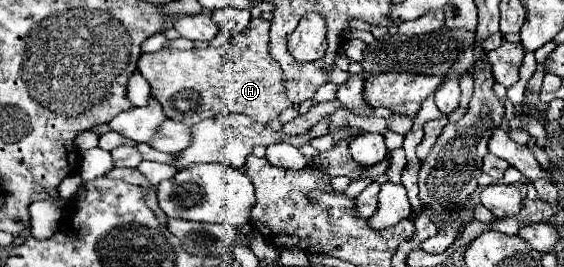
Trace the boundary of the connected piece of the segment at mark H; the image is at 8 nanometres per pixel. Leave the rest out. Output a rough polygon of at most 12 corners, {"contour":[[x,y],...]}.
{"contour":[[269,21],[223,47],[143,53],[167,117],[291,107]]}

